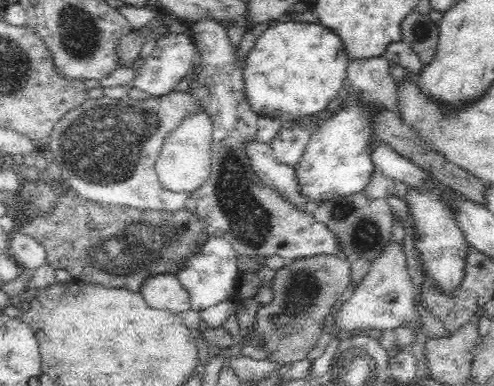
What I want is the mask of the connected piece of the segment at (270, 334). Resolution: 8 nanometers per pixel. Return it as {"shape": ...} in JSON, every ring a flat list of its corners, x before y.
{"shape":[[315,255,286,262,283,267,276,271,272,281,273,301,269,305,259,306,252,330,244,338,253,336,253,338,263,340,262,349,267,352,267,359,276,364,290,364,306,359,309,352,315,347,321,331,327,328,323,324,323,319,328,314,333,315,332,308,335,302,351,283,350,262,351,260,345,257,331,255]]}

